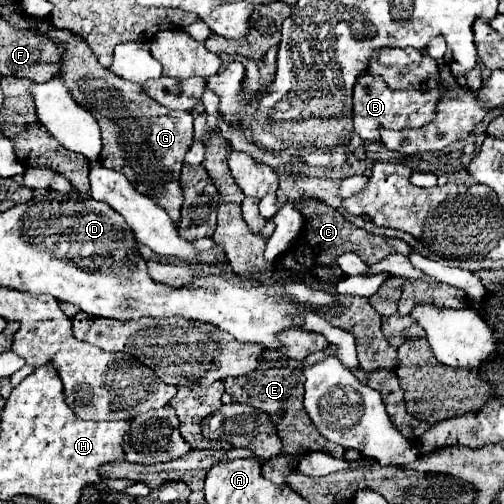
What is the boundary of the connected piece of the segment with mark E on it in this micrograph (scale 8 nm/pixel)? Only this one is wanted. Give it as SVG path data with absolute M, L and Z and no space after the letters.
M296 368L254 370L246 376L224 380L226 392L232 396L232 400L240 402L240 404L250 404L252 408L256 408L260 412L266 412L270 416L274 428L276 428L276 434L282 440L280 454L262 464L262 476L266 480L270 480L272 484L282 484L286 480L286 476L298 466L300 458L304 458L304 454L316 452L320 448L330 448L330 442L314 428L312 420L308 418L308 414L302 406L304 380L306 378L304 378L302 370L296 370Z

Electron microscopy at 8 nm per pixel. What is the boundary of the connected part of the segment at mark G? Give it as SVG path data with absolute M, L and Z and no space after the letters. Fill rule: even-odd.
M52 28L48 32L52 42L64 46L62 76L72 98L92 114L100 114L98 122L102 128L104 148L100 152L100 162L104 168L114 168L128 176L140 194L150 196L158 206L162 206L172 220L180 218L182 190L180 190L180 170L186 152L194 140L194 118L188 110L170 110L160 106L156 100L148 98L142 88L134 82L118 78L108 68L100 66L90 46L70 30ZM104 114L122 114L122 118L108 118Z

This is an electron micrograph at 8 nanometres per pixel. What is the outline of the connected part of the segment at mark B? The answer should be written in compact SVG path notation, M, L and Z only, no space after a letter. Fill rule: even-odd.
M360 74L354 86L354 134L362 138L362 142L380 142L378 128L404 130L404 128L422 128L434 120L436 104L440 102L440 90L388 90L388 84L374 74Z

